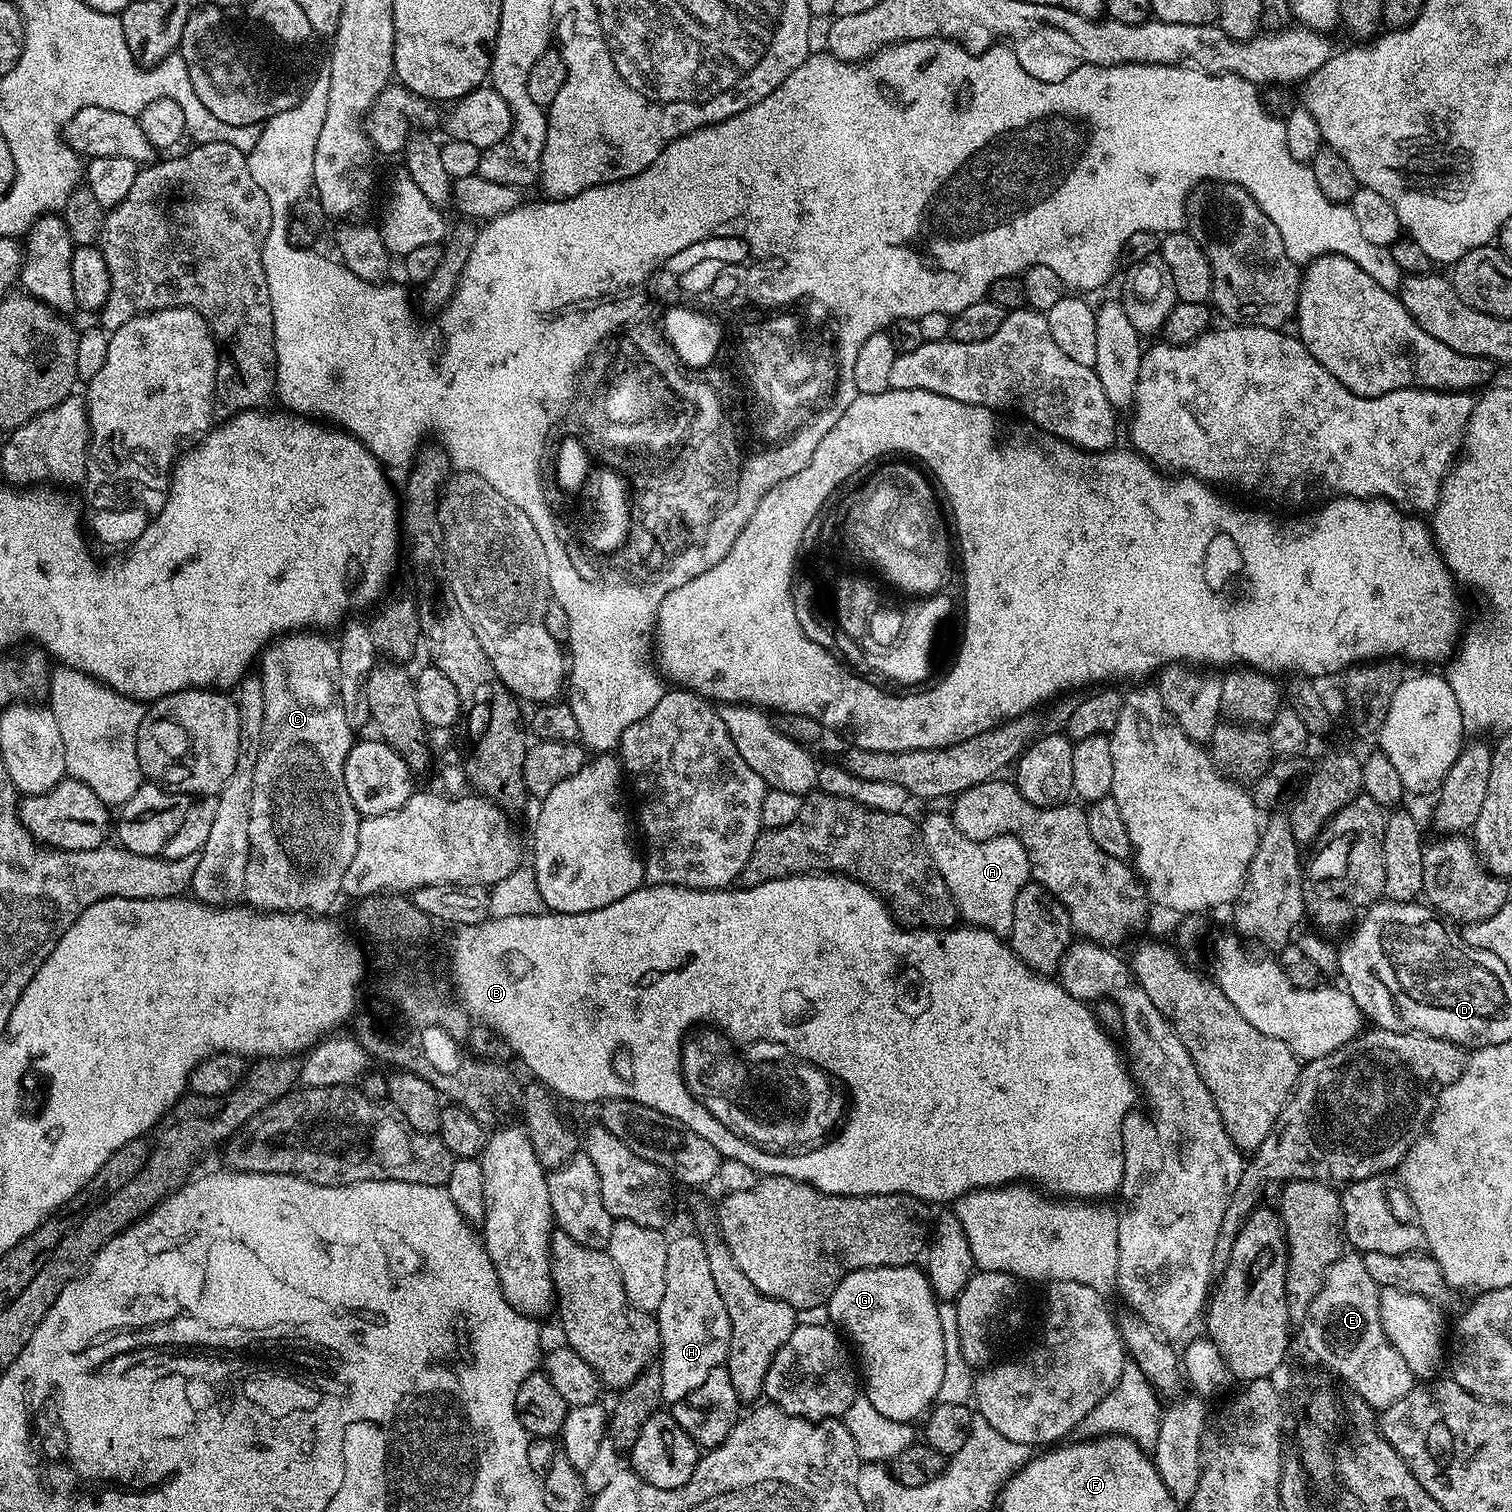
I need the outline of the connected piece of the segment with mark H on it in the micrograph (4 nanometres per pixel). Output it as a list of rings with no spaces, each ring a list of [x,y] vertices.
[[[681,1234],[668,1244],[664,1281],[666,1294],[662,1294],[662,1302],[654,1315],[660,1327],[658,1367],[662,1378],[662,1401],[671,1406],[698,1390],[698,1386],[706,1382],[706,1374],[727,1361],[732,1323],[714,1287],[710,1262],[699,1235]]]

